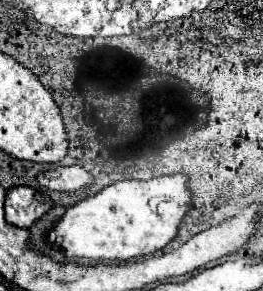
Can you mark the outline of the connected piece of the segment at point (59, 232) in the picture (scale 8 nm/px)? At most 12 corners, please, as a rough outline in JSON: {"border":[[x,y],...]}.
{"border":[[187,176],[123,180],[49,232],[69,260],[155,254],[191,206]]}

